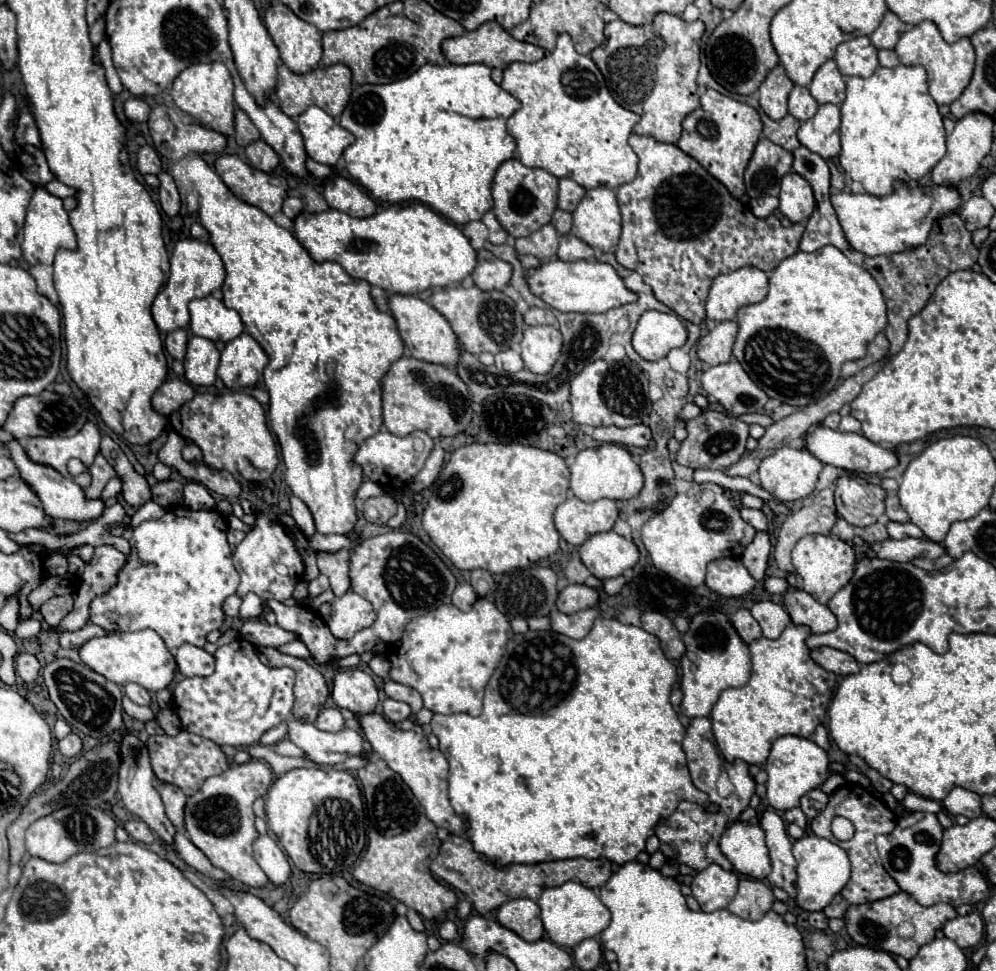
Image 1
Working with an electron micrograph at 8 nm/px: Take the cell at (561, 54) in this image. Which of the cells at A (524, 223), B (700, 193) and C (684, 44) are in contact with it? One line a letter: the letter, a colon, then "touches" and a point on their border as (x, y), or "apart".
A: touches (537, 167)
B: touches (637, 163)
C: touches (611, 94)

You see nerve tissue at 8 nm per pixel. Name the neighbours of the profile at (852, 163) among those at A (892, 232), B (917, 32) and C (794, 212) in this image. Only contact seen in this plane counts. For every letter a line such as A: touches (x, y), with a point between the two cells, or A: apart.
A: touches (892, 187)
B: touches (926, 79)
C: apart

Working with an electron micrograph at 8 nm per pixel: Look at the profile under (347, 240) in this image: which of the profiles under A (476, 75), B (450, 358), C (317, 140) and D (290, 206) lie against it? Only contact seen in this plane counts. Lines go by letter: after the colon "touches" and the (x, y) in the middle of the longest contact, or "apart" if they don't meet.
A: touches (447, 219)
B: touches (405, 294)
C: apart
D: touches (297, 216)

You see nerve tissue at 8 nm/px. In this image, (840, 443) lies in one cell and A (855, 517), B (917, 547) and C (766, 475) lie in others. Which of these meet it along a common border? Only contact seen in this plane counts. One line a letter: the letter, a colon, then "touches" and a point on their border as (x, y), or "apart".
A: touches (858, 474)
B: apart
C: touches (813, 455)

